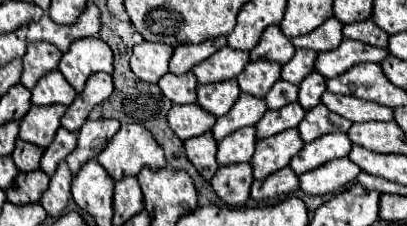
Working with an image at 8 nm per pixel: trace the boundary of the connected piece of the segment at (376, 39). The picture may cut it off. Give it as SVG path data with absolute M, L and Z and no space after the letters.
M372 20L344 24L342 34L344 34L344 38L350 38L350 40L358 40L358 42L364 42L364 44L388 48L388 34L382 32L382 28L378 28Z

